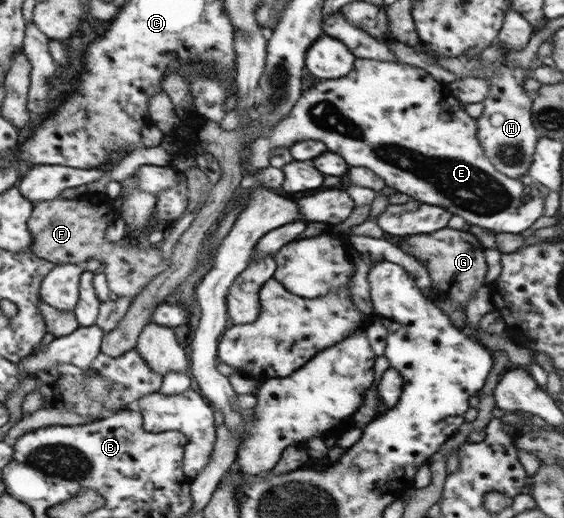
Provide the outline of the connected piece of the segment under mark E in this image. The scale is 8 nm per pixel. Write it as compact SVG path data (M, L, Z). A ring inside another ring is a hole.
M356 58L352 70L339 79L328 80L315 80L313 86L307 88L302 92L299 101L293 106L293 109L289 112L287 117L284 117L273 129L268 137L259 137L252 143L252 152L250 153L250 167L248 169L242 169L242 175L249 174L249 171L258 171L270 165L270 155L273 148L276 147L291 147L294 143L302 142L307 139L315 139L315 141L323 141L327 145L329 151L333 153L339 153L351 167L365 167L369 169L373 174L381 177L385 181L387 187L391 187L397 190L398 193L409 195L412 200L425 203L427 205L433 205L441 207L452 216L461 216L469 225L475 225L483 227L490 231L509 234L521 234L521 232L527 228L531 228L537 219L541 217L541 213L544 212L542 206L543 201L539 201L539 198L530 199L529 203L526 203L526 199L530 194L530 191L525 187L521 180L511 179L494 169L492 163L485 155L484 149L480 146L479 140L476 138L477 124L476 119L467 115L466 104L460 102L456 96L440 81L436 81L431 74L422 68L404 64L402 62L395 63L394 61L385 61L381 59L365 59Z

